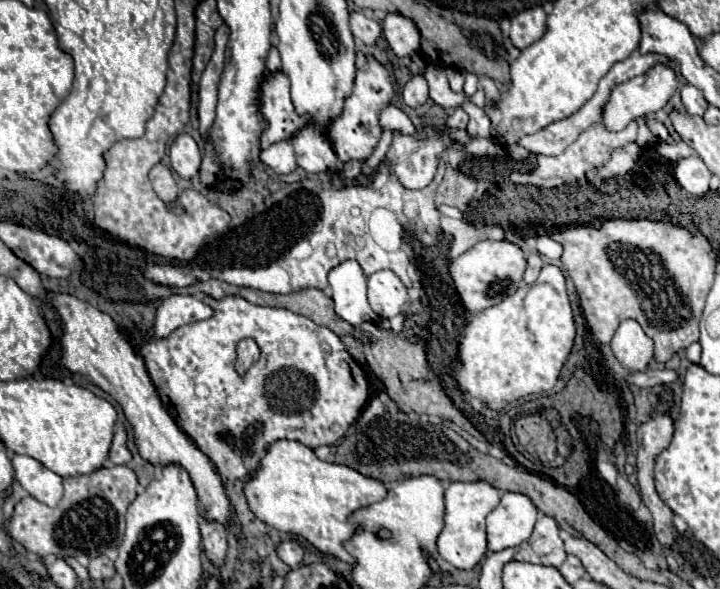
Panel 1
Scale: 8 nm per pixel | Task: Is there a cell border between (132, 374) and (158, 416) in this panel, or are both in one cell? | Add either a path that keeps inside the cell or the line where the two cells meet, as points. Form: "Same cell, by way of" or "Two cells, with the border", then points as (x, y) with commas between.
Same cell, by way of (148, 407)

